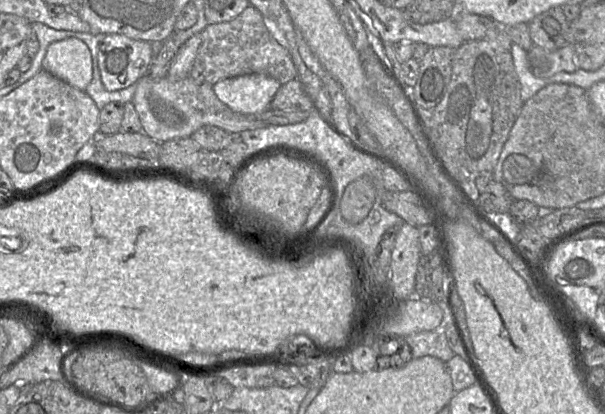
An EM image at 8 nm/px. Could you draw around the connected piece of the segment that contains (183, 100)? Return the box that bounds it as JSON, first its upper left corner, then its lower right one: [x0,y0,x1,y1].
[132,75,270,143]

